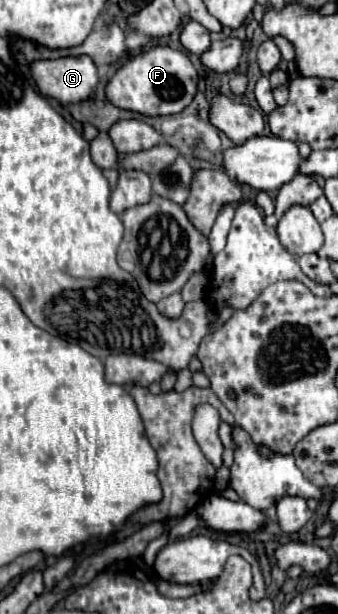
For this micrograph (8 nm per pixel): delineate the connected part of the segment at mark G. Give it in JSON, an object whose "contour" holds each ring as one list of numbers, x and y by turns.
{"contour":[[87,56,35,60,29,68,41,94,59,100,61,104,87,100,99,82,97,68]]}

